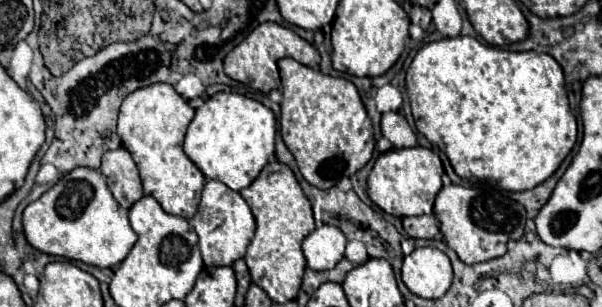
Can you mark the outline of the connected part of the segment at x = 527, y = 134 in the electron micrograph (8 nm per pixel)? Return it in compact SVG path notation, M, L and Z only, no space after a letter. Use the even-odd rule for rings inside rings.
M471 36L441 38L425 44L413 58L406 71L406 92L415 128L433 148L445 144L455 174L473 184L493 182L511 192L531 190L561 166L577 142L577 119L569 108L563 70L549 54L501 50Z

